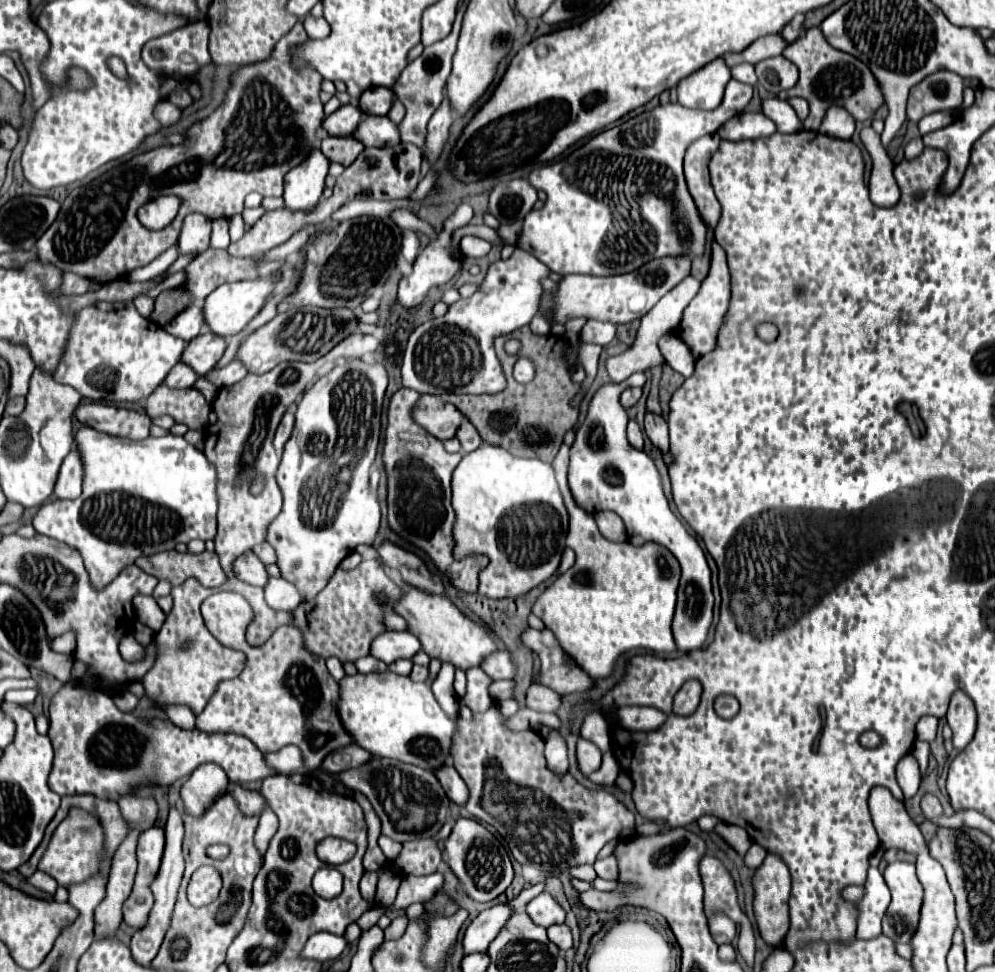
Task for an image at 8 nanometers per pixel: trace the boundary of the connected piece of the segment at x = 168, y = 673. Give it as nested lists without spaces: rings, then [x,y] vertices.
[[[188,581],[172,589],[174,607],[166,615],[160,633],[156,633],[160,653],[154,667],[144,675],[146,697],[160,711],[164,711],[168,705],[186,705],[192,709],[194,715],[198,715],[206,707],[218,683],[224,679],[234,679],[244,669],[244,653],[224,647],[204,625],[200,605],[212,593],[214,589],[188,587]]]

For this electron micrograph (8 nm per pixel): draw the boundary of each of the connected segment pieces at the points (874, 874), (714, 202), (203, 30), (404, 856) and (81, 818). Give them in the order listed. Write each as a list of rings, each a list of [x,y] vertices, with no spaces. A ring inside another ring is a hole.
[[[878,867],[868,869],[868,879],[864,887],[866,887],[866,895],[862,901],[856,903],[860,909],[856,939],[872,939],[874,935],[882,933],[880,921],[890,903],[890,891]]]
[[[718,133],[704,135],[702,139],[698,139],[688,147],[684,157],[686,185],[708,229],[714,229],[720,221],[720,203],[714,195],[714,189],[710,185],[710,175],[708,175],[708,161],[712,153],[718,149],[718,145],[720,145]]]
[[[194,21],[188,23],[176,31],[170,31],[168,35],[156,37],[148,41],[142,49],[142,61],[152,69],[152,71],[164,71],[166,75],[180,75],[180,77],[190,77],[194,75],[200,67],[210,63],[210,53],[208,53],[208,35],[210,27],[206,21]]]
[[[432,837],[403,843],[400,854],[386,862],[397,875],[430,875],[442,863],[442,851]]]
[[[72,807],[68,811],[66,819],[56,827],[56,831],[54,831],[54,835],[52,835],[52,839],[48,843],[46,853],[42,855],[42,859],[38,863],[38,869],[48,873],[50,877],[56,879],[56,883],[68,889],[70,885],[86,881],[86,879],[90,879],[90,877],[98,873],[100,861],[104,857],[103,847],[104,829],[102,829],[100,821],[94,817],[94,813]],[[86,839],[88,839],[88,845],[84,845]]]

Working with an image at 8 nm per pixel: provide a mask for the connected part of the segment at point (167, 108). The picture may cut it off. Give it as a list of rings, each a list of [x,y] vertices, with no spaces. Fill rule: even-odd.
[[[164,99],[164,101],[158,101],[158,105],[154,107],[154,117],[162,125],[170,125],[170,123],[176,123],[180,119],[180,109]]]

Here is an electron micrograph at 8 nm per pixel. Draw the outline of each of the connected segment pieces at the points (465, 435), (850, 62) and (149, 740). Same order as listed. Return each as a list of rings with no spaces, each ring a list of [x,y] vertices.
[[[464,419],[462,425],[458,427],[458,431],[456,431],[456,439],[462,443],[462,449],[464,449],[466,453],[478,449],[478,447],[484,443],[484,441],[480,439],[478,431],[472,427],[472,423],[468,423],[468,419]]]
[[[810,27],[806,29],[806,33],[796,39],[794,43],[790,43],[784,53],[782,53],[788,61],[792,61],[798,71],[800,71],[800,79],[798,83],[784,91],[782,95],[778,95],[780,99],[788,99],[788,97],[804,97],[810,103],[810,115],[804,121],[804,127],[810,131],[818,131],[820,121],[824,117],[824,111],[832,105],[840,105],[844,109],[850,111],[850,115],[856,121],[866,121],[874,115],[874,111],[884,103],[882,95],[880,95],[880,87],[874,81],[874,75],[870,73],[870,69],[858,61],[856,57],[834,49],[822,35],[820,27]]]
[[[66,683],[50,701],[50,731],[54,765],[48,785],[58,795],[92,793],[100,799],[118,799],[142,785],[172,785],[204,763],[218,763],[232,783],[250,783],[276,775],[250,739],[232,733],[184,731],[170,721],[144,721],[122,713],[110,695],[84,691]]]

